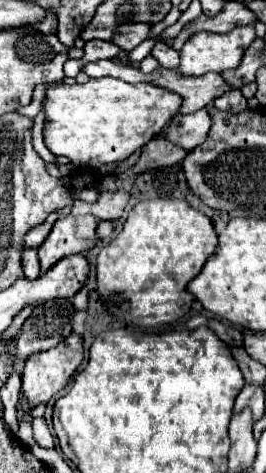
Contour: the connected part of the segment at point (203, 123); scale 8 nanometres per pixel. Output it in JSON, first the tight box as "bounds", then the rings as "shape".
{"bounds":[165,108,211,150],"shape":[[[203,108],[193,114],[177,114],[173,118],[171,128],[165,134],[165,138],[185,150],[193,150],[193,148],[201,146],[201,142],[205,142],[209,128],[211,128],[209,110]]]}

